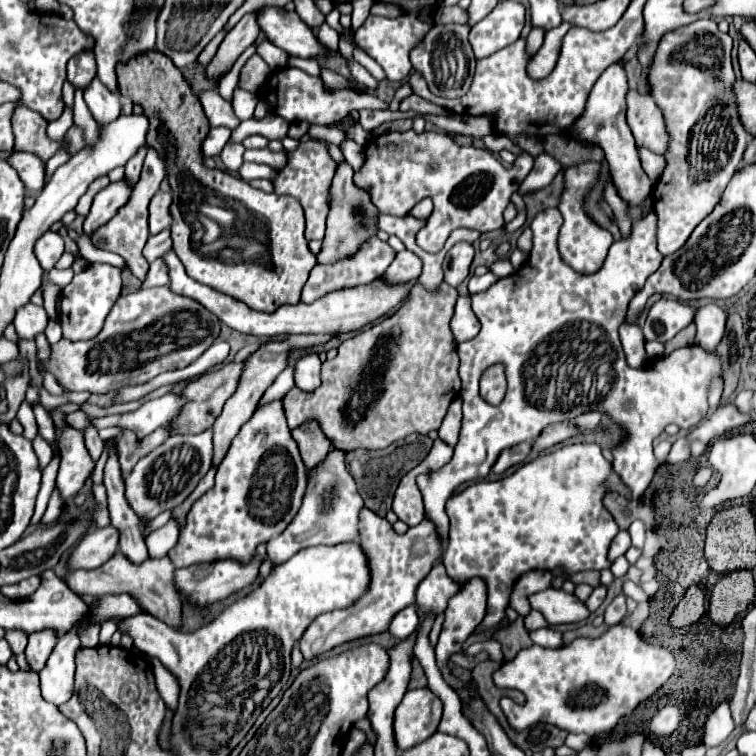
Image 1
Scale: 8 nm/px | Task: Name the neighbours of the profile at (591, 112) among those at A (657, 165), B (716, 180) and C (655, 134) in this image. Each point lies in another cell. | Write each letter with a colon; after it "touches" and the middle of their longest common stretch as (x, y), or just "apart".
A: touches (642, 167)
B: touches (652, 189)
C: touches (627, 120)

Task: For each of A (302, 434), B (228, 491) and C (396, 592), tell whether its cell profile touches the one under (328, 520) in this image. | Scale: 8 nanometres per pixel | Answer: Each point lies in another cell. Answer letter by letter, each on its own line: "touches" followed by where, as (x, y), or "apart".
A: touches (320, 461)
B: touches (297, 512)
C: touches (358, 523)

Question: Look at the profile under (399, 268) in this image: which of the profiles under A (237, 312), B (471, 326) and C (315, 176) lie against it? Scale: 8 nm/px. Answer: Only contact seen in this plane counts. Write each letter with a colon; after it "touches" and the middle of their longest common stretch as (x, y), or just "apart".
A: touches (398, 281)
B: apart
C: apart

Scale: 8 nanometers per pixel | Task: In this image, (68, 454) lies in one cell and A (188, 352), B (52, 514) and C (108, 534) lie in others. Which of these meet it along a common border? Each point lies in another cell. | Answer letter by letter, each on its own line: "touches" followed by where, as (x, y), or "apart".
A: apart
B: touches (60, 498)
C: apart

